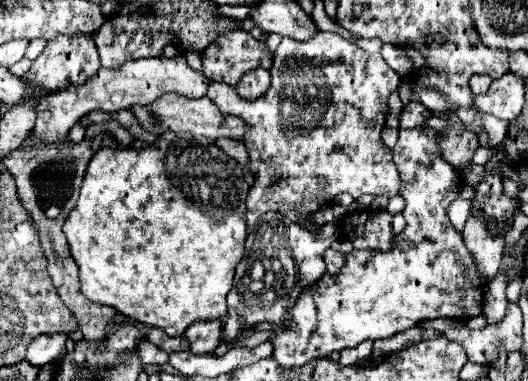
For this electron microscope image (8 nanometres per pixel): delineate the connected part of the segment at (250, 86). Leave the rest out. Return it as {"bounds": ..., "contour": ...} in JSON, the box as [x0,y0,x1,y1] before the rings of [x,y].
{"bounds":[236,71,270,101],"contour":[[[248,71],[248,75],[242,75],[240,83],[236,83],[236,91],[242,99],[254,101],[262,97],[270,87],[270,73],[268,71]]]}

